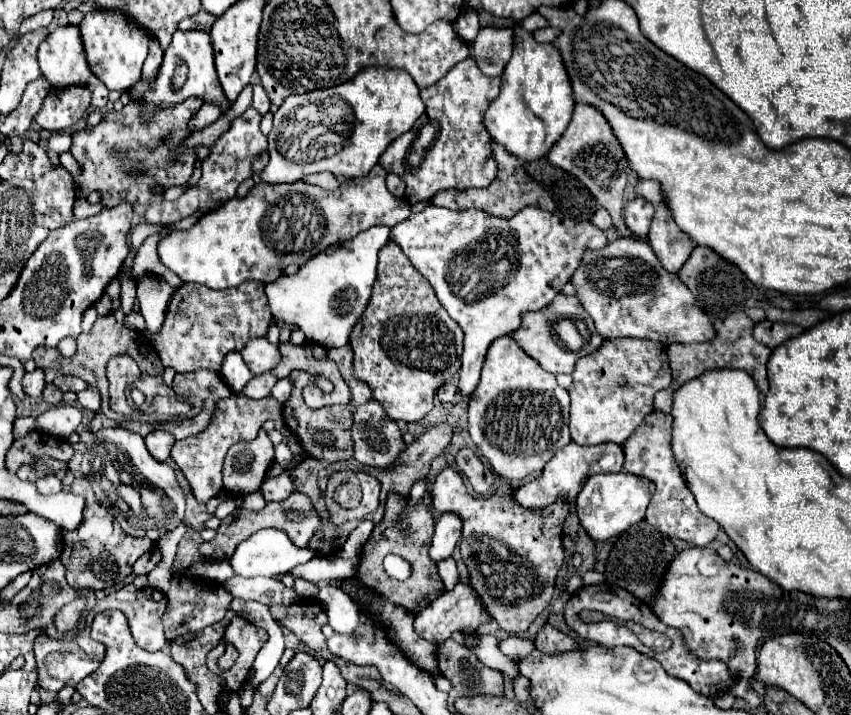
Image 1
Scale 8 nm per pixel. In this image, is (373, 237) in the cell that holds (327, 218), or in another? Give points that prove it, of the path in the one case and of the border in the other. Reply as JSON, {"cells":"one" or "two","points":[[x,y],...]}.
{"cells":"two","points":[[299,267],[307,264],[317,253],[327,249],[327,247],[347,242],[372,226],[391,227]]}

